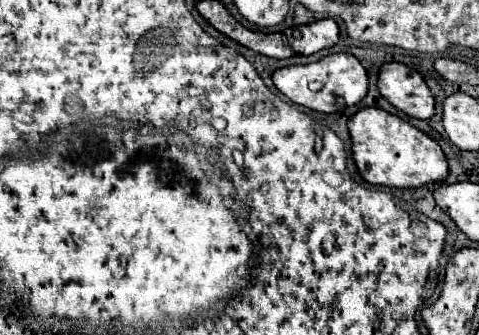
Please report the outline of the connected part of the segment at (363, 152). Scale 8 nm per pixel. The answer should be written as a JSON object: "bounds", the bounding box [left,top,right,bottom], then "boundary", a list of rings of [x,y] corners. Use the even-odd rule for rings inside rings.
{"bounds":[347,107,449,189],"boundary":[[[365,107],[349,119],[347,127],[351,135],[353,161],[359,175],[367,183],[415,189],[427,183],[443,181],[447,177],[449,165],[441,147],[401,117],[391,115],[379,107]]]}

